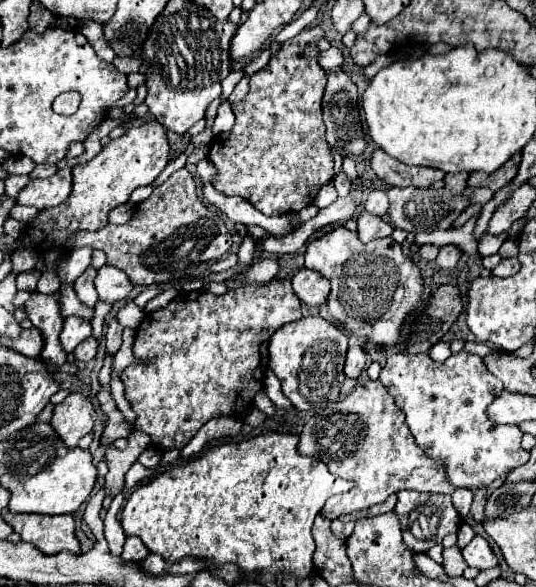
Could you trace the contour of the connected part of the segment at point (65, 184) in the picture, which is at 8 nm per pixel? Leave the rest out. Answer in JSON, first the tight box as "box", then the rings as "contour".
{"box":[16,170,72,210],"contour":[[[58,170],[54,176],[44,180],[32,180],[16,198],[18,204],[34,206],[38,210],[58,206],[66,202],[72,192],[72,170]]]}

